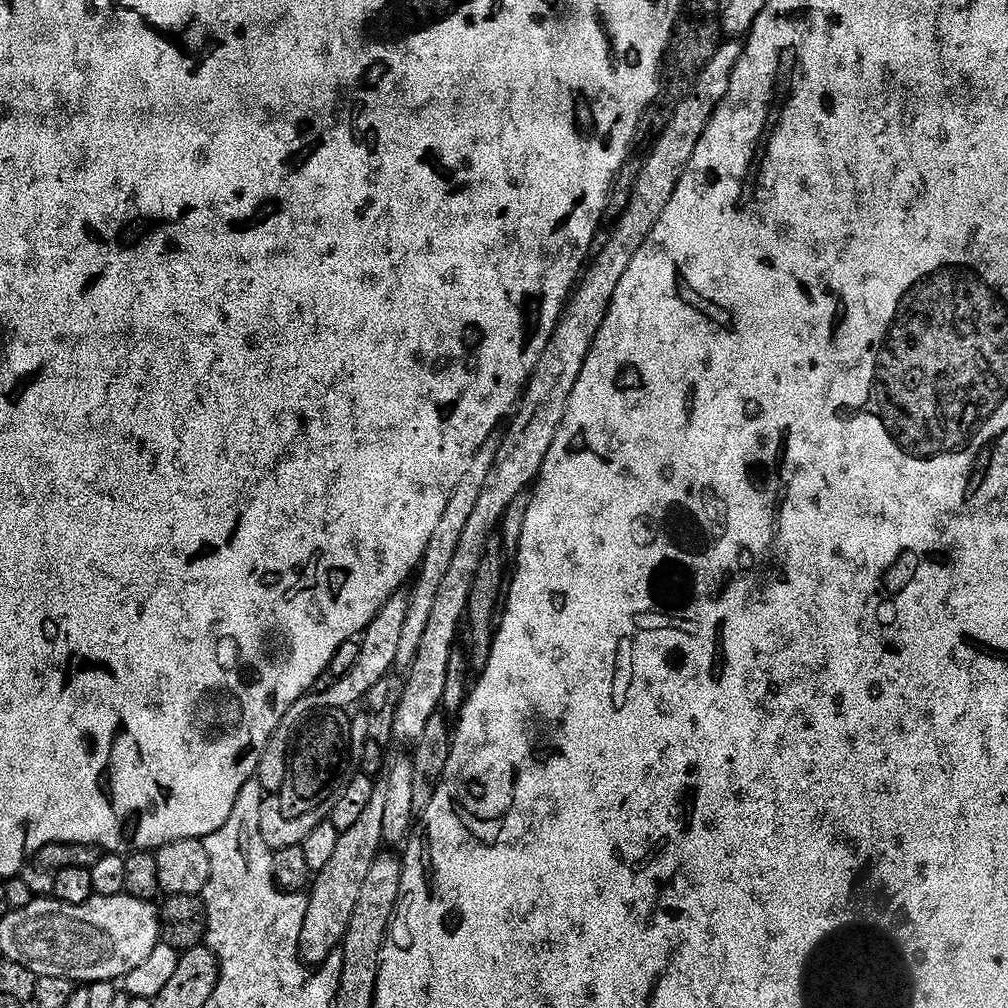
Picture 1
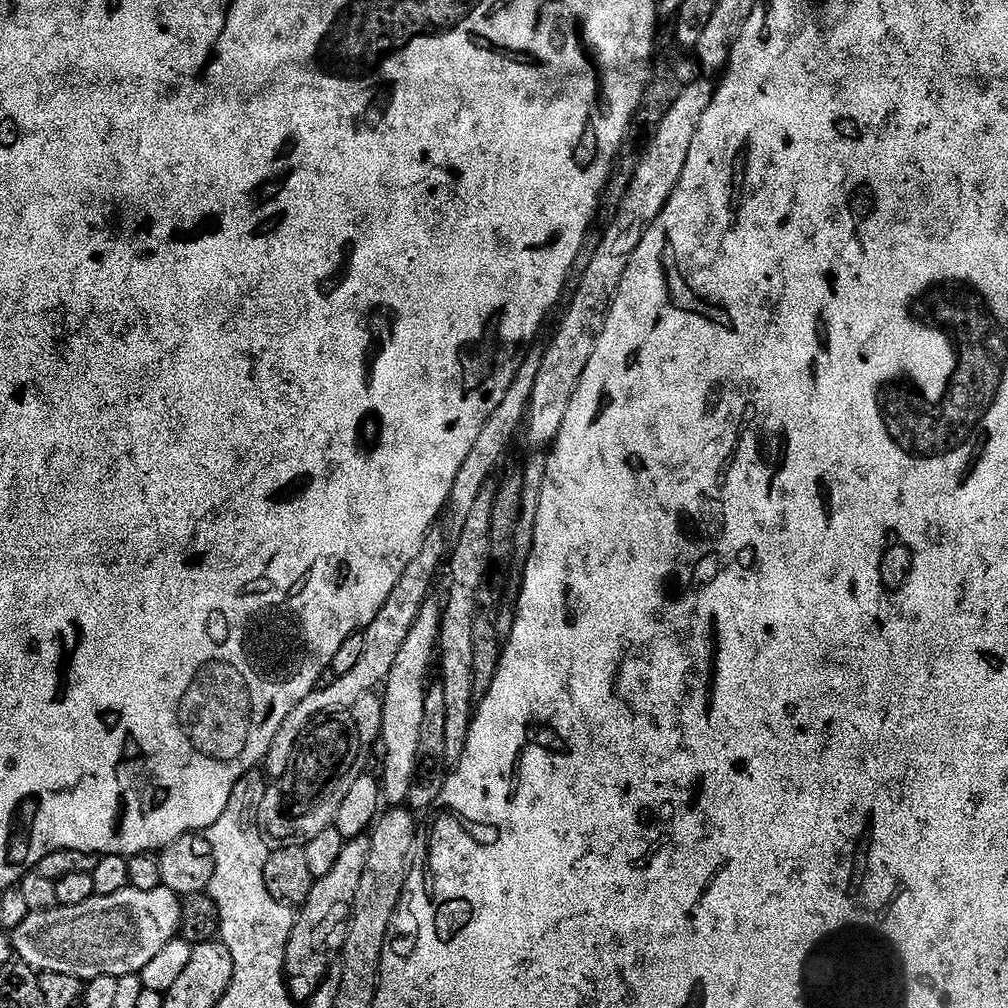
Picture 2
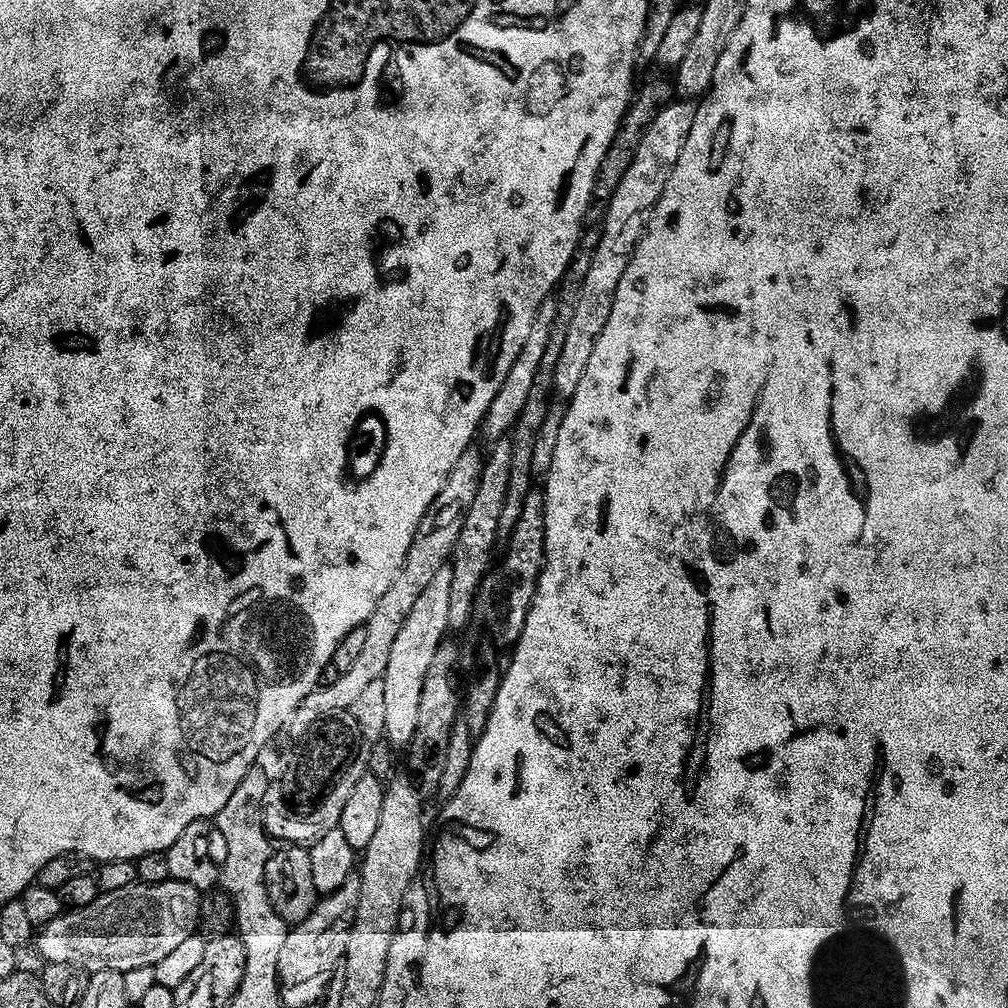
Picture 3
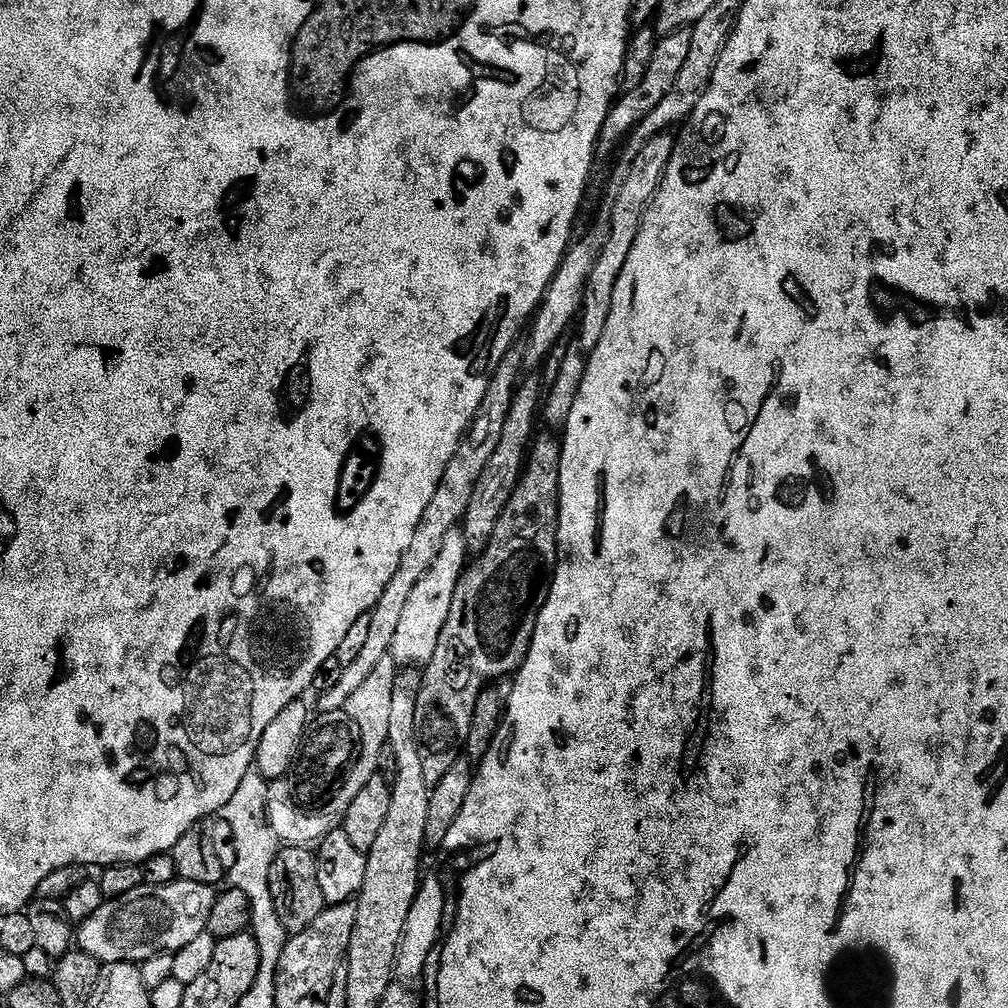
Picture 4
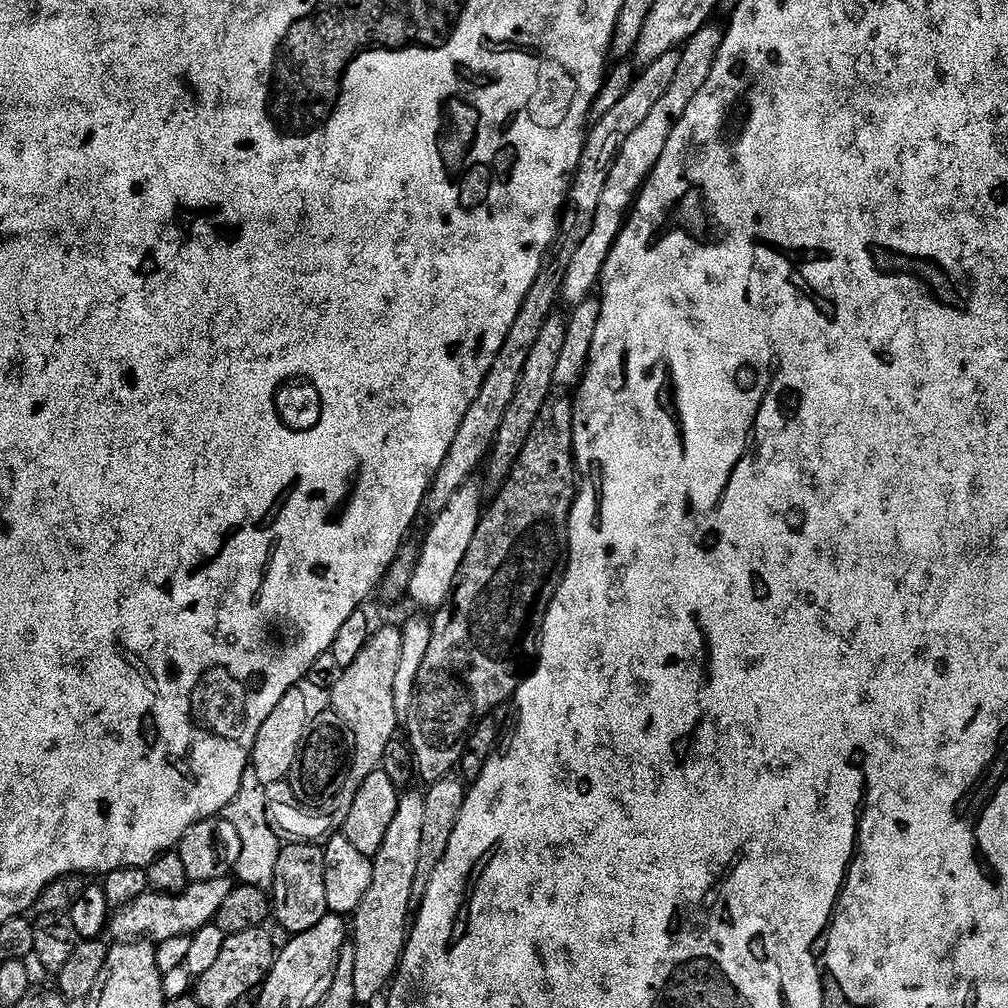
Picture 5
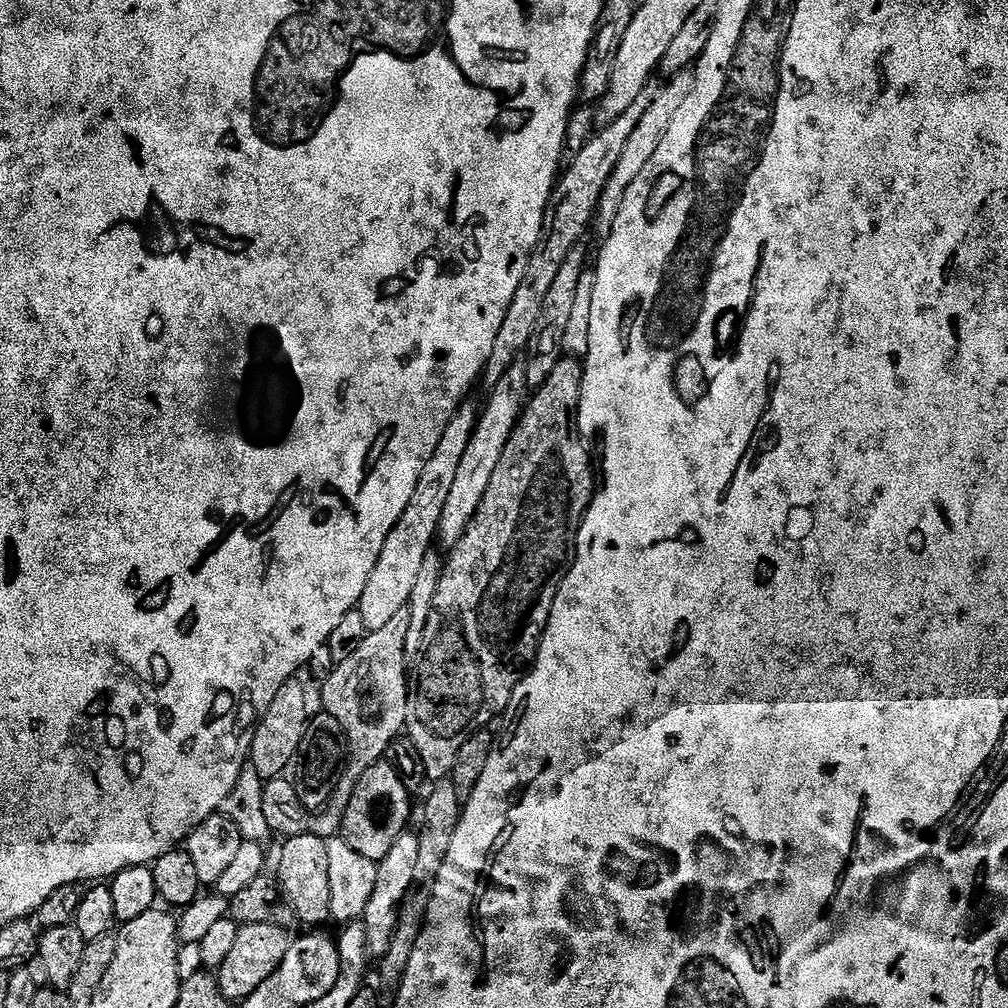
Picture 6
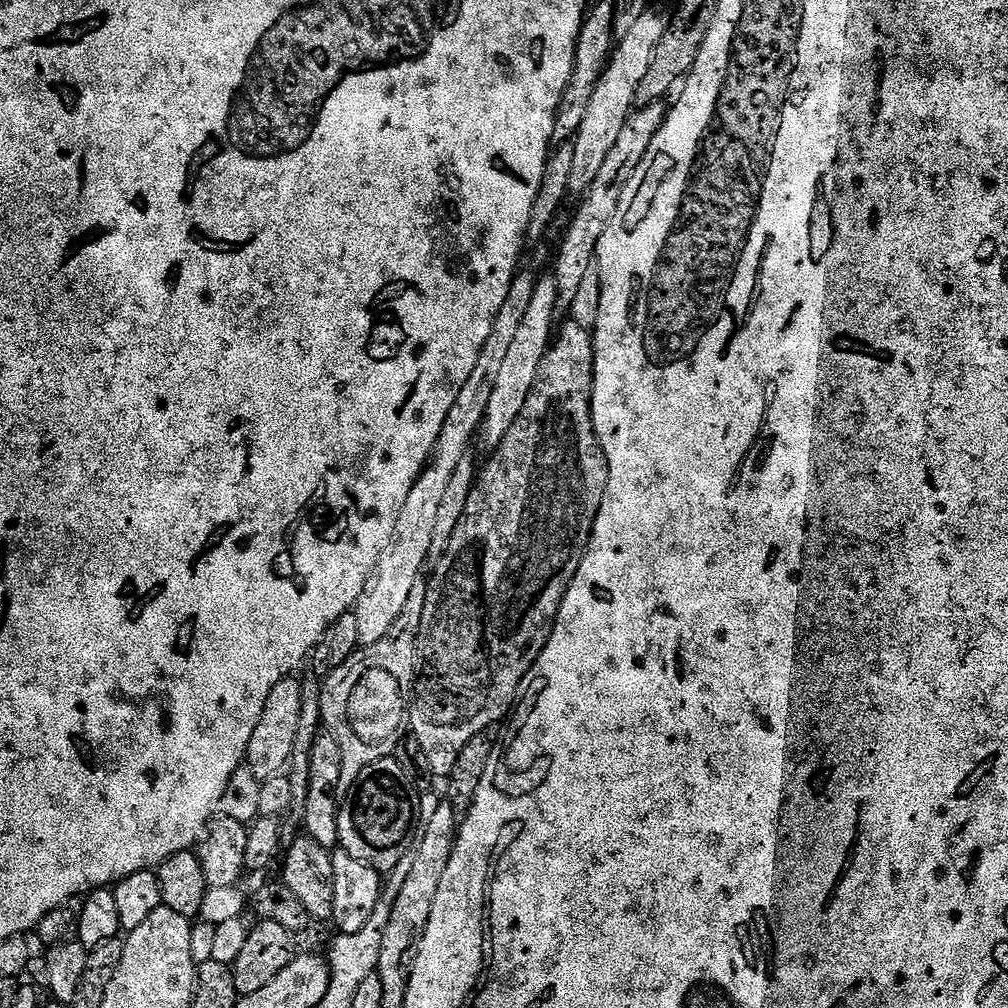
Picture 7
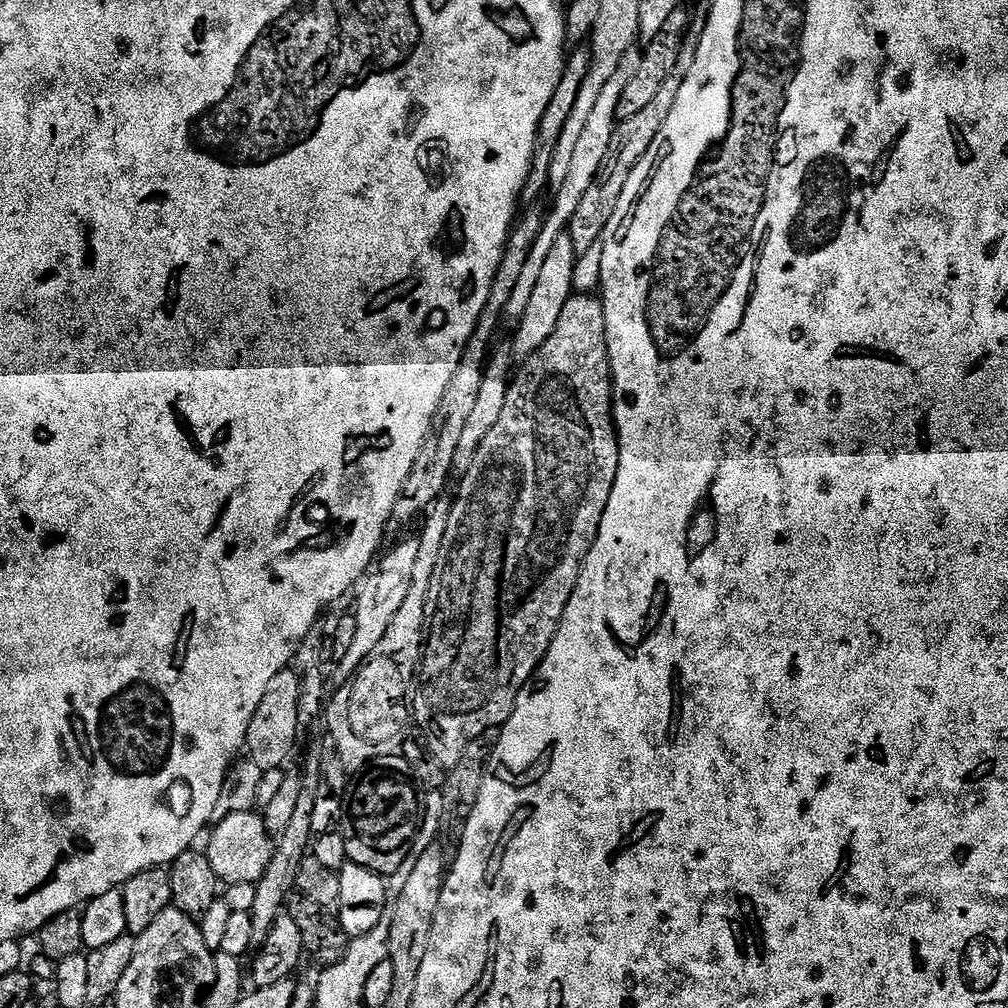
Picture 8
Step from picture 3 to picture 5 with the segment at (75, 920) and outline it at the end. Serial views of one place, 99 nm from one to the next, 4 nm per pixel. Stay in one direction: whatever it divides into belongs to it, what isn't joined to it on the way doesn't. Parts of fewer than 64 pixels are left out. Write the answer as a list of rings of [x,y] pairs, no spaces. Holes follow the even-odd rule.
[[[218,874],[213,880],[189,883],[185,892],[179,892],[171,896],[151,890],[144,892],[134,902],[115,909],[110,916],[110,936],[116,942],[127,942],[130,940],[142,940],[147,938],[152,942],[159,942],[166,938],[178,938],[189,936],[200,928],[213,923],[226,897],[234,886],[233,881],[227,880],[224,874]]]

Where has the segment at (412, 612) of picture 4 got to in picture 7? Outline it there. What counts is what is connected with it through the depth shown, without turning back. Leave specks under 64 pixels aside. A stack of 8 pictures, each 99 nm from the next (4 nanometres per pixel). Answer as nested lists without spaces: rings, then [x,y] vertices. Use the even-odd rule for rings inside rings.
[[[544,274],[537,279],[534,286],[534,298],[530,302],[530,307],[526,310],[526,318],[518,326],[518,334],[514,337],[514,342],[510,346],[510,354],[506,357],[506,362],[502,366],[502,371],[498,373],[498,382],[494,385],[494,395],[491,396],[489,404],[486,406],[486,418],[480,424],[478,433],[478,444],[485,450],[497,448],[514,418],[526,406],[526,398],[530,398],[530,390],[538,378],[538,366],[542,366],[542,358],[554,339],[554,324],[552,322],[558,318],[556,311],[556,299],[558,298],[558,286],[551,274]]]

